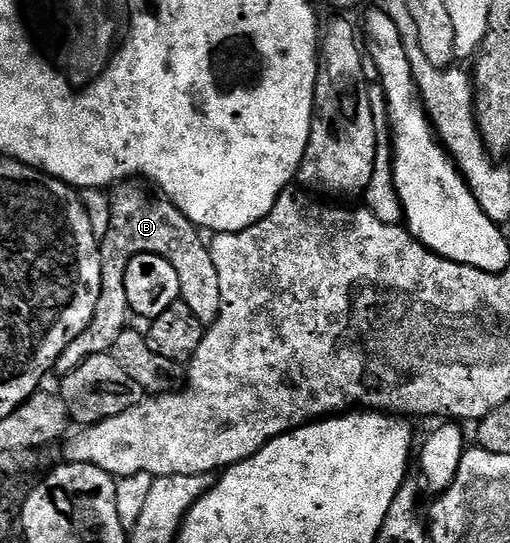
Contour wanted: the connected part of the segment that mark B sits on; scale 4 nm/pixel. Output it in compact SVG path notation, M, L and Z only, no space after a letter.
M131 178L118 185L109 197L111 229L101 240L103 261L97 310L85 331L72 338L69 346L65 346L65 350L57 358L53 372L59 378L77 370L77 366L81 366L85 358L102 352L110 353L113 342L117 340L117 334L123 332L123 312L128 311L125 298L125 270L136 252L157 254L165 258L165 262L169 262L173 270L177 270L177 278L181 282L179 294L182 303L187 304L189 310L193 310L197 322L210 326L218 318L221 310L221 284L217 282L217 266L213 266L211 249L202 242L200 229L192 224L191 219L170 198L139 178Z

